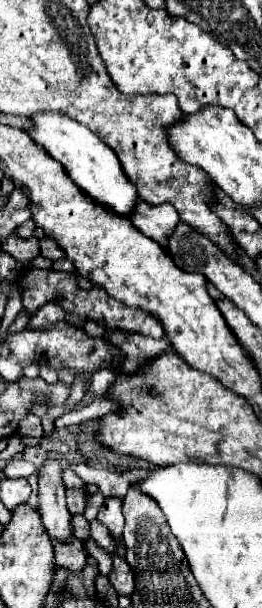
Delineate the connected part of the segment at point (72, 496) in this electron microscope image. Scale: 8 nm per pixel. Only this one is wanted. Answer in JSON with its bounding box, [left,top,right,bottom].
[67,488,85,516]

